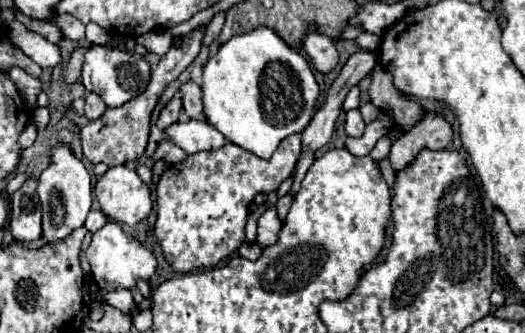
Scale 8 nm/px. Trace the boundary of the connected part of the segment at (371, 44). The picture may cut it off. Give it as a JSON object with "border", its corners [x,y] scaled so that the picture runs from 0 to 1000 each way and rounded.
{"border":[[[690,96],[690,102],[678,114],[678,132],[682,132],[690,150],[705,150],[705,156],[716,150],[720,126],[724,126],[724,108],[701,102],[701,96]]]}

